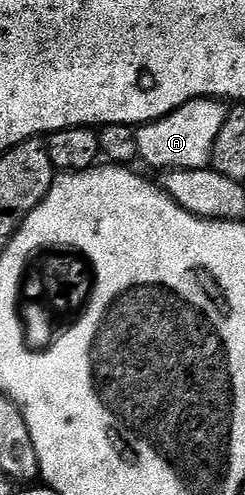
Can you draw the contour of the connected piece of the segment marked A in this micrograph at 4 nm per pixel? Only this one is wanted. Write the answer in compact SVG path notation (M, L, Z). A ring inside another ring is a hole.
M192 100L179 106L171 114L153 120L150 124L142 124L136 129L137 155L146 160L156 170L170 168L208 168L211 164L211 150L215 146L215 137L219 134L223 122L227 118L229 108L220 100Z

